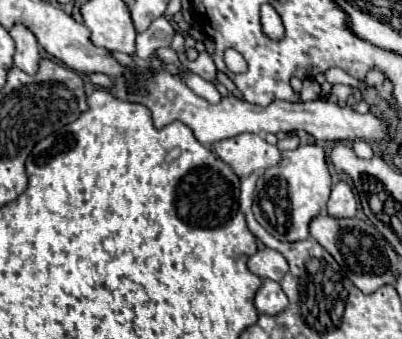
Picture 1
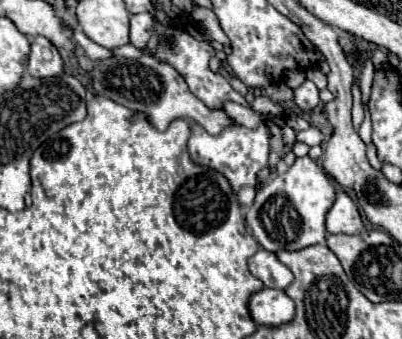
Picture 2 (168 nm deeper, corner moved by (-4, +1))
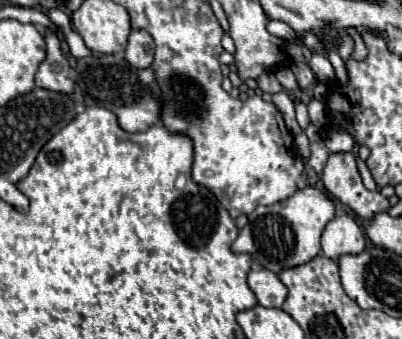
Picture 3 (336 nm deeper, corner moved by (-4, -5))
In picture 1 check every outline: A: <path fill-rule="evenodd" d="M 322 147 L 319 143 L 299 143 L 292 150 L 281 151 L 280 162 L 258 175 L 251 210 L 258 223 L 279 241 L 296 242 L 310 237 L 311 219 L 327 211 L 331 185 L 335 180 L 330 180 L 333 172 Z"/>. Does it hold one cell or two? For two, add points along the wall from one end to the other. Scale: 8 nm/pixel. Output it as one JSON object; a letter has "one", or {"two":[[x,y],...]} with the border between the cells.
{"A":"one"}

